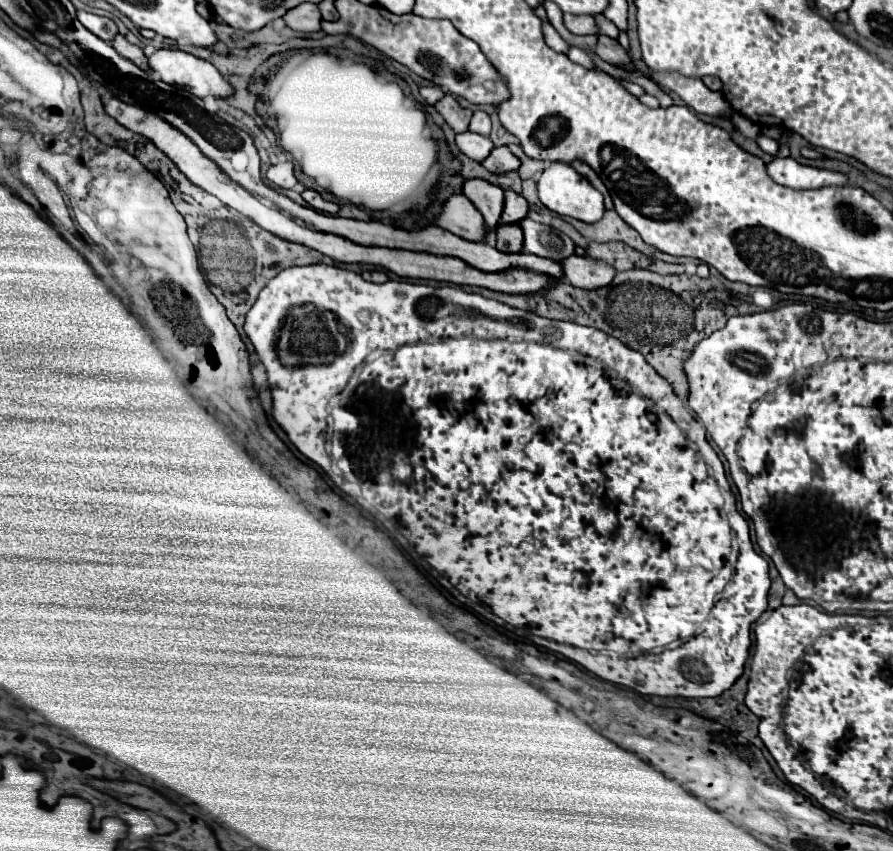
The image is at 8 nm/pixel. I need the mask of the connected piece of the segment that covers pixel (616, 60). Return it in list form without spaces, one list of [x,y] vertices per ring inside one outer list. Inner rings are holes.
[[[606,35],[599,36],[596,54],[598,54],[604,62],[614,64],[614,66],[626,66],[626,64],[630,64],[628,52],[624,52],[624,48],[618,44],[618,40],[608,38]]]

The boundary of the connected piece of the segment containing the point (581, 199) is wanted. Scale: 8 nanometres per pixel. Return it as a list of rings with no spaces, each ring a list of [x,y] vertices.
[[[552,162],[542,172],[542,176],[538,180],[538,196],[546,208],[550,208],[552,212],[556,212],[560,216],[570,216],[570,218],[592,224],[592,222],[598,222],[604,214],[602,194],[584,176],[580,176],[570,164],[564,164],[564,162]]]

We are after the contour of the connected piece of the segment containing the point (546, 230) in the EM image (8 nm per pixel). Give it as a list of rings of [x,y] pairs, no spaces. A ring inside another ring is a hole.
[[[522,218],[518,226],[524,232],[524,250],[528,250],[530,254],[550,258],[556,262],[574,254],[576,244],[560,230],[548,224],[534,222],[530,218]]]

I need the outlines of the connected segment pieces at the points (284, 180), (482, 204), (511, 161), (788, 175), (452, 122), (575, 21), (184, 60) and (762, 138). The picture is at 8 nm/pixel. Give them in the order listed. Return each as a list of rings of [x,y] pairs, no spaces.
[[[284,160],[284,162],[270,166],[266,172],[266,178],[270,182],[274,182],[278,188],[294,188],[298,182],[294,176],[294,166],[290,160]]]
[[[472,178],[466,180],[462,188],[468,188],[468,200],[478,208],[478,212],[484,218],[484,228],[488,232],[492,232],[500,220],[500,212],[502,212],[502,198],[504,198],[504,190],[500,186],[494,186],[486,180],[480,178]]]
[[[500,146],[500,148],[494,148],[490,152],[490,156],[482,162],[482,166],[490,172],[496,172],[496,174],[502,174],[502,172],[512,172],[512,170],[518,170],[520,168],[520,160],[506,148],[506,146]]]
[[[776,158],[768,166],[768,174],[774,182],[794,190],[816,190],[824,186],[846,186],[848,176],[834,170],[822,170],[814,166],[802,166],[794,158]]]
[[[444,96],[440,102],[436,102],[434,108],[442,114],[442,118],[448,122],[448,126],[450,126],[456,134],[468,130],[468,124],[470,124],[470,118],[472,118],[472,110],[462,108],[462,106],[456,102],[456,98]]]
[[[564,14],[564,26],[572,34],[598,34],[596,22],[592,16],[576,16],[576,14]]]
[[[156,50],[148,56],[148,64],[166,84],[176,84],[192,90],[194,96],[204,98],[212,94],[226,98],[232,94],[232,86],[224,76],[206,60],[182,50]]]
[[[762,132],[758,134],[758,138],[756,138],[756,140],[764,152],[773,156],[777,154],[779,150],[779,144],[777,141],[773,140],[772,138],[768,138],[768,136],[766,136],[766,134],[762,134]]]

